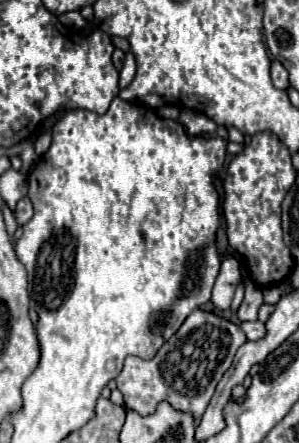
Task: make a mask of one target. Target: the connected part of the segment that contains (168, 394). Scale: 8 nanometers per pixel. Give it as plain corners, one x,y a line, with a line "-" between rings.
195,309
179,331
163,343
151,361
139,357
125,359
125,367
115,379
117,389
123,393
125,407
137,411
139,415
151,415
157,403
167,401
179,411
191,411
195,419
201,419
217,383
231,367
237,349
245,341
247,337
239,325
217,317
215,313

